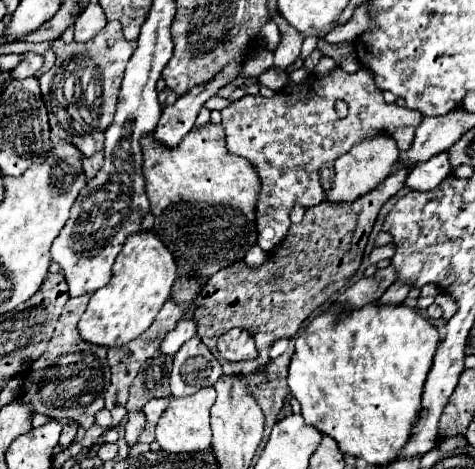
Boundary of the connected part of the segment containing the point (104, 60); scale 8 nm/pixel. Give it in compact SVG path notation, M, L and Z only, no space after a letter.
M108 22L106 28L88 42L58 44L56 64L38 78L50 118L52 144L72 142L84 158L102 150L104 132L112 124L120 82L132 50L136 50L136 40L128 42L118 22Z

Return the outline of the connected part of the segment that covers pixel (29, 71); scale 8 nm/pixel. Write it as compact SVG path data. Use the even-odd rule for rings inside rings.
M24 54L24 60L20 62L20 66L14 68L14 76L18 80L24 80L28 76L34 76L44 64L44 58L38 56L38 54Z

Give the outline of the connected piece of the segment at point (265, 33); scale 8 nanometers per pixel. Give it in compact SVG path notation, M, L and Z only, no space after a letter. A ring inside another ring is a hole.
M268 22L268 24L262 28L260 34L262 34L262 38L266 40L266 44L268 44L270 50L276 50L276 48L278 48L282 36L280 36L280 30L278 30L276 22Z

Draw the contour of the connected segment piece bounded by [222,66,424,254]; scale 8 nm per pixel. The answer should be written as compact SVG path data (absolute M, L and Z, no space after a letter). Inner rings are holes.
M364 66L354 74L336 68L322 80L306 76L304 82L290 82L281 92L284 94L272 98L246 94L222 110L228 150L250 160L260 174L262 190L256 204L256 228L258 246L266 254L272 254L284 240L284 234L288 234L294 204L310 208L324 200L324 190L318 180L318 170L324 162L336 160L346 154L354 142L366 140L374 136L374 132L390 134L400 150L408 150L414 140L414 130L424 118L414 110L384 102L382 90L376 90L372 72L364 70ZM336 100L348 104L348 116L342 120L338 120L334 110Z

